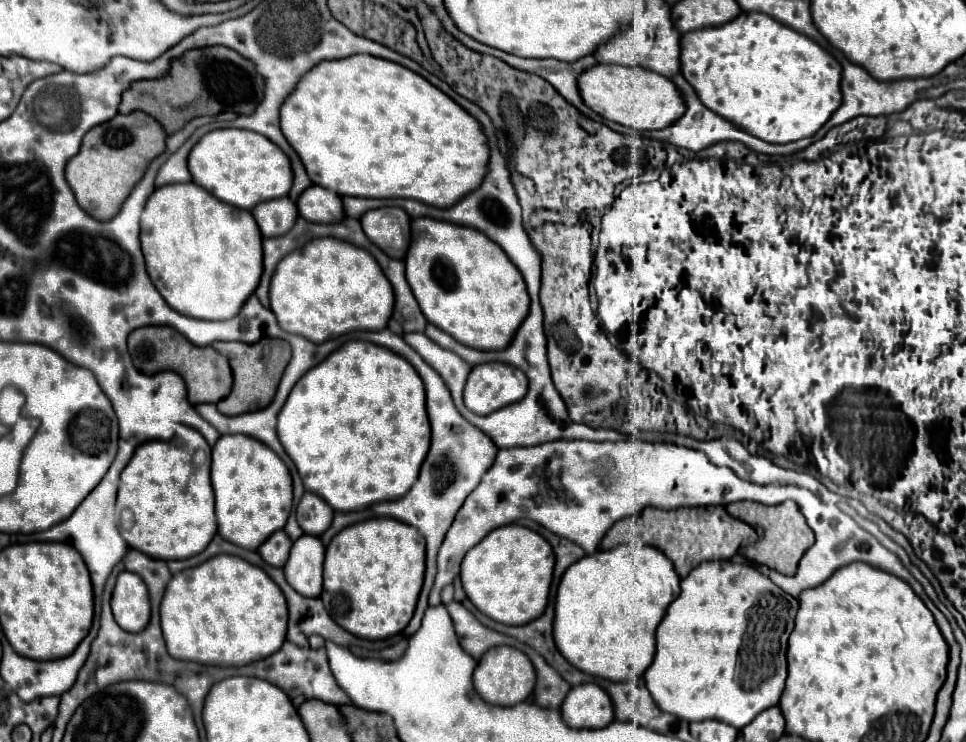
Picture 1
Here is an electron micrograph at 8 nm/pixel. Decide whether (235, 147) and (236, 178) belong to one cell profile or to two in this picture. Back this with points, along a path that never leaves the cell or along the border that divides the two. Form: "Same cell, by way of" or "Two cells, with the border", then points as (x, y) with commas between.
Same cell, by way of (233, 163)

